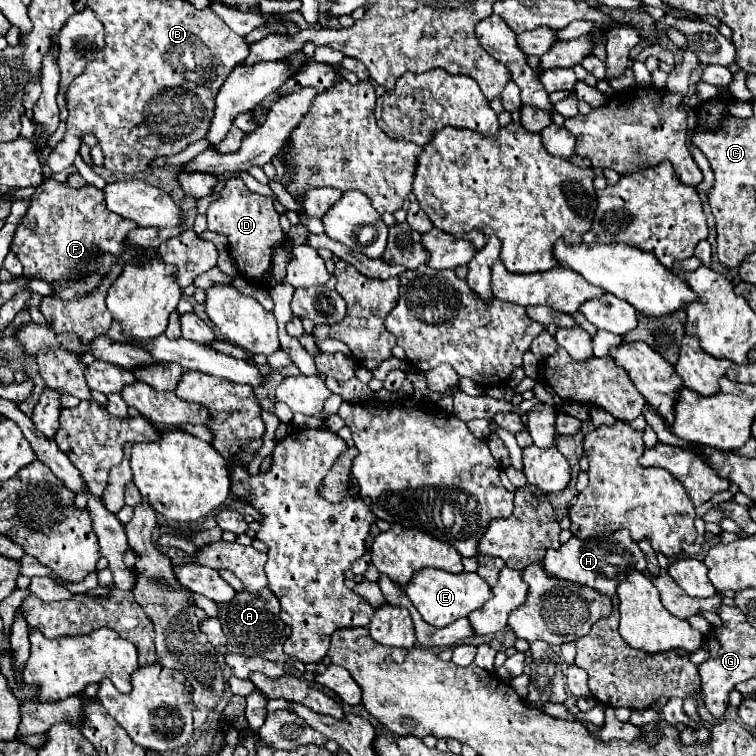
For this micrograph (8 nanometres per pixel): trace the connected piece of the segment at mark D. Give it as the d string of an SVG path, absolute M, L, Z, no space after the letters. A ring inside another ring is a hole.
M230 178L224 184L220 198L210 204L206 218L208 218L208 230L224 234L228 238L228 252L236 262L238 274L252 282L266 278L274 248L280 240L284 240L278 214L272 206L272 198L250 192L240 178Z

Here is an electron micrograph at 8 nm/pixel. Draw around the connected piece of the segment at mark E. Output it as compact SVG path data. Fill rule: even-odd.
M422 568L416 576L412 576L410 584L407 585L401 587L401 590L410 598L410 602L420 612L420 616L436 628L448 626L450 622L468 616L470 612L482 608L488 598L492 598L492 590L486 584L486 580L482 580L474 572L448 574L448 572L436 570L436 568Z

